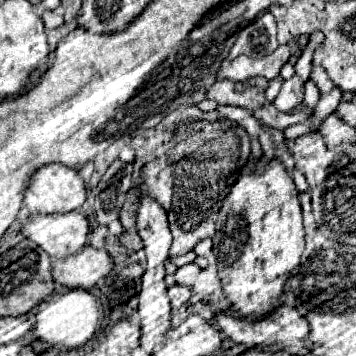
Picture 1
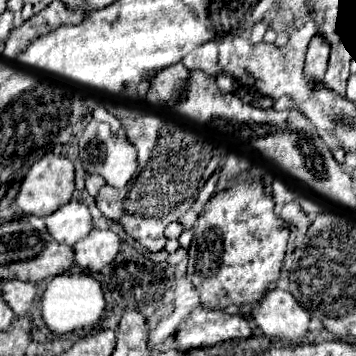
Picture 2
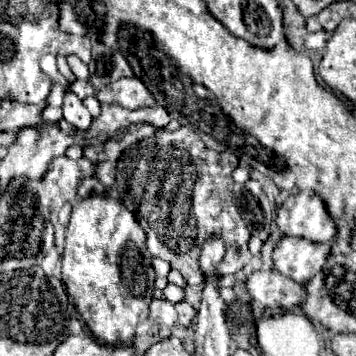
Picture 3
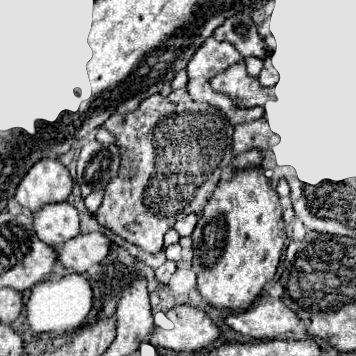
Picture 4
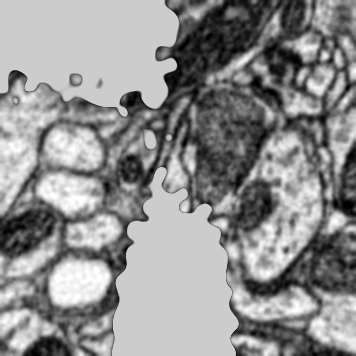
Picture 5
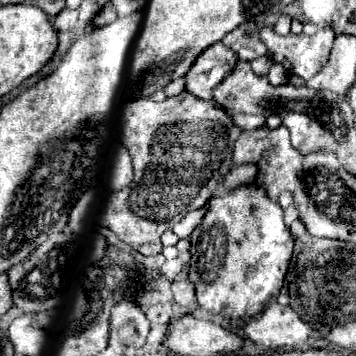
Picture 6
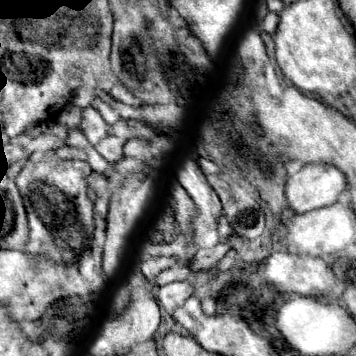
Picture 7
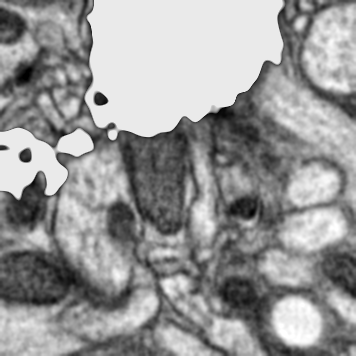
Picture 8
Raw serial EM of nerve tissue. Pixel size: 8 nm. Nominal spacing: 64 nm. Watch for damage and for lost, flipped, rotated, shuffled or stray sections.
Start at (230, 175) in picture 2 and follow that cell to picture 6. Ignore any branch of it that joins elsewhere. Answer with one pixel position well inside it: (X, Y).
(242, 176)

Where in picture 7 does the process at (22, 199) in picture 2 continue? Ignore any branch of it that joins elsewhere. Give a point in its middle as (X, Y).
(315, 187)

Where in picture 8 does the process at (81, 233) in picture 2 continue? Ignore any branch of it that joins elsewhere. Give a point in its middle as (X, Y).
(306, 233)

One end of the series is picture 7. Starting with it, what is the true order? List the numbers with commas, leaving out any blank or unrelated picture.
7, 8, 5, 1, 3, 4, 6, 2

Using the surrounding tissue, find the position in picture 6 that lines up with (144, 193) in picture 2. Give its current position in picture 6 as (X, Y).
(141, 198)

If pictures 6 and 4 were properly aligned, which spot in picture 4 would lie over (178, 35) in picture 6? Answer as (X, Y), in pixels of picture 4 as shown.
(170, 27)

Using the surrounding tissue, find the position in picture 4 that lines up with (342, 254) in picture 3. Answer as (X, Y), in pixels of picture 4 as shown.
(4, 218)

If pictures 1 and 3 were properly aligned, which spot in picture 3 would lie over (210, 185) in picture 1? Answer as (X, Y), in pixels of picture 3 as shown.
(156, 209)

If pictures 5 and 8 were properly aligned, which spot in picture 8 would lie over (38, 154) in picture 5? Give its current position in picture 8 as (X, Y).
(341, 195)

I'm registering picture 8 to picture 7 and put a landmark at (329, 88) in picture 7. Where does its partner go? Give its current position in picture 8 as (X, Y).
(343, 89)

